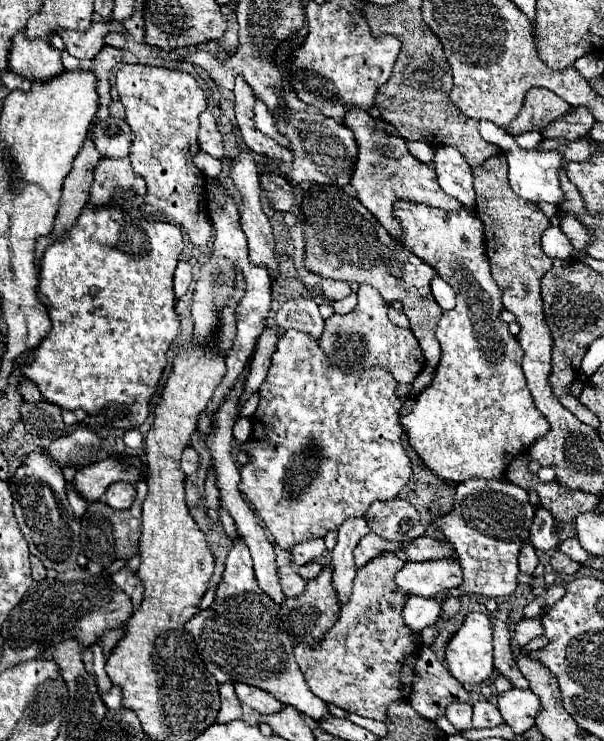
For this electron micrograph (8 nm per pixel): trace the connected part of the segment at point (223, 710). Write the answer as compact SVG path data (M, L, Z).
M230 682L222 684L220 686L220 698L222 698L222 706L220 706L216 722L226 724L226 722L242 718L242 706L240 706L240 700L234 692L234 684L230 684Z

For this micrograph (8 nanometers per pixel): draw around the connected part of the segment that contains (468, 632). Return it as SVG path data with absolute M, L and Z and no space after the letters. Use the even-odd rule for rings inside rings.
M470 612L462 624L462 628L452 636L452 640L446 646L446 660L450 674L460 684L480 684L488 680L494 672L492 662L492 624L490 616L480 612Z

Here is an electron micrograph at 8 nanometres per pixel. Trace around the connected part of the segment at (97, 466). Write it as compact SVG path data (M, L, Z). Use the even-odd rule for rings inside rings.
M110 456L106 460L100 460L100 462L94 462L94 464L82 468L74 476L72 484L84 498L98 500L108 490L110 484L120 482L120 480L136 484L138 480L142 480L142 470L138 466L126 464L126 462Z

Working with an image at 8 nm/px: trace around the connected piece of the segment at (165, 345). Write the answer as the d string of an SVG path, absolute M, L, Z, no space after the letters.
M90 202L82 210L84 212L78 216L76 224L64 236L54 240L54 244L50 244L44 252L42 266L40 266L38 298L48 308L48 314L52 320L52 330L40 342L40 346L32 352L30 364L22 366L22 374L26 378L30 378L40 388L42 396L48 402L52 402L64 410L82 408L102 426L130 430L130 428L138 428L148 418L148 404L154 398L154 394L158 392L158 382L160 382L164 366L166 366L166 354L168 354L174 338L178 338L178 334L180 334L180 320L174 310L176 300L174 300L172 276L174 276L174 268L178 264L178 256L184 250L184 238L182 238L182 230L178 226L168 224L168 222L148 222L140 210L122 210L122 208L114 208L114 206L94 206Z

